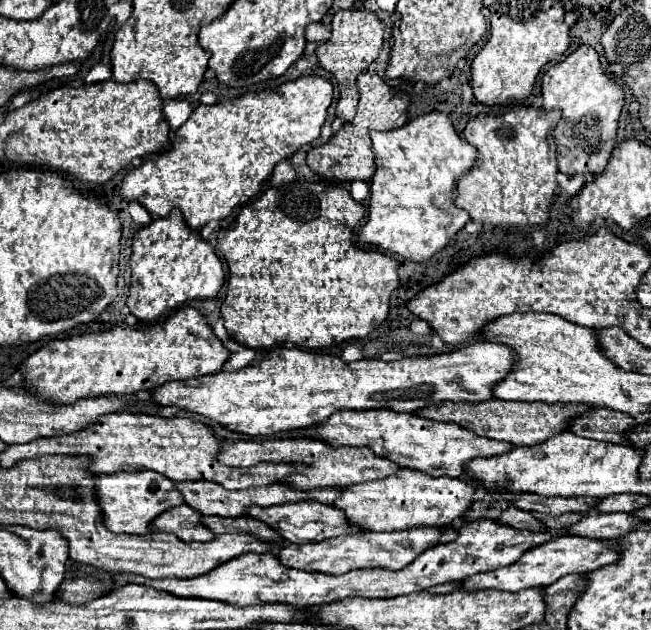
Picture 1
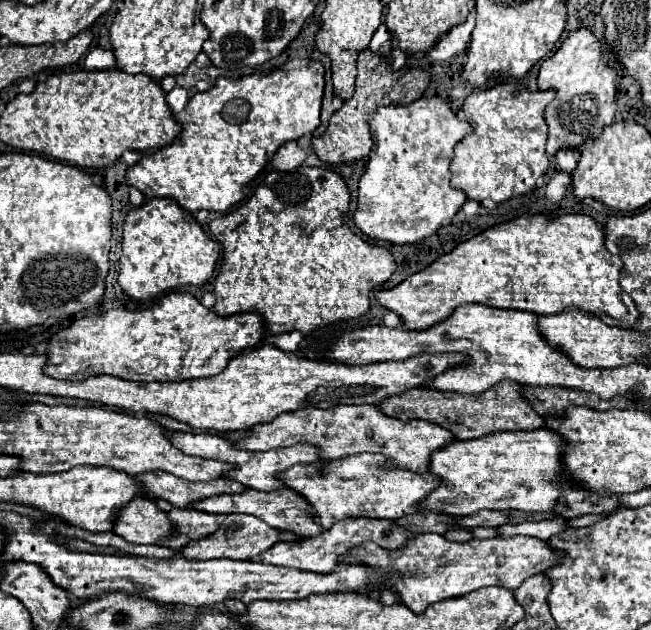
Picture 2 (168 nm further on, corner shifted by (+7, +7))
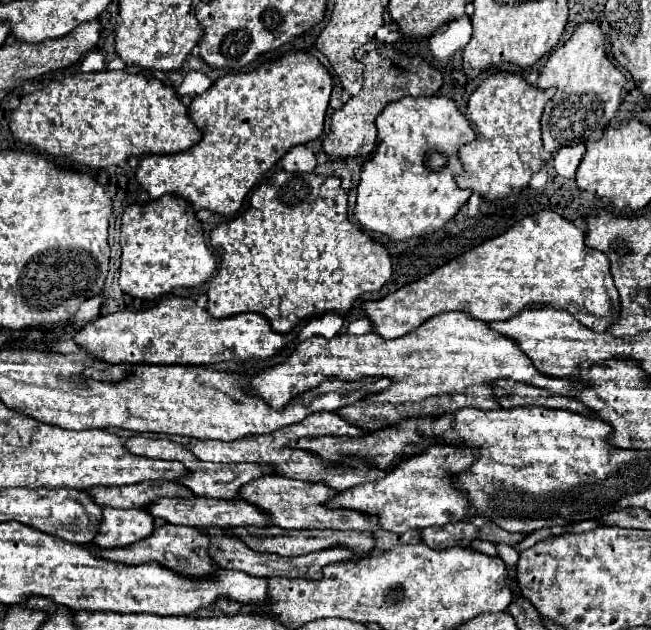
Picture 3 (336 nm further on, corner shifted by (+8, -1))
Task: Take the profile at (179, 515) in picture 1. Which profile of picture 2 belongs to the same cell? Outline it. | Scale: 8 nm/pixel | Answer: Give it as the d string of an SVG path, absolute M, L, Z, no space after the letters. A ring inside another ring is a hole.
M136 498L126 508L122 508L122 512L118 514L116 524L114 524L114 532L118 536L122 536L124 540L134 542L134 544L158 544L160 540L168 540L172 536L174 524L170 524L170 518L168 518L166 512L158 510L154 500L150 500L150 498Z

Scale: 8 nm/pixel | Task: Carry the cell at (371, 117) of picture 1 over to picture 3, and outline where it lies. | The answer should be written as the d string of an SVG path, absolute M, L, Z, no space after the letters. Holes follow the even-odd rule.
M369 40L361 50L355 52L357 60L363 62L363 88L357 96L345 102L333 114L331 132L323 140L323 150L331 158L349 158L349 156L369 156L375 150L375 118L389 104L403 96L433 96L443 84L443 76L437 68L433 68L421 56L409 56L401 52L395 44L383 44L377 40Z

